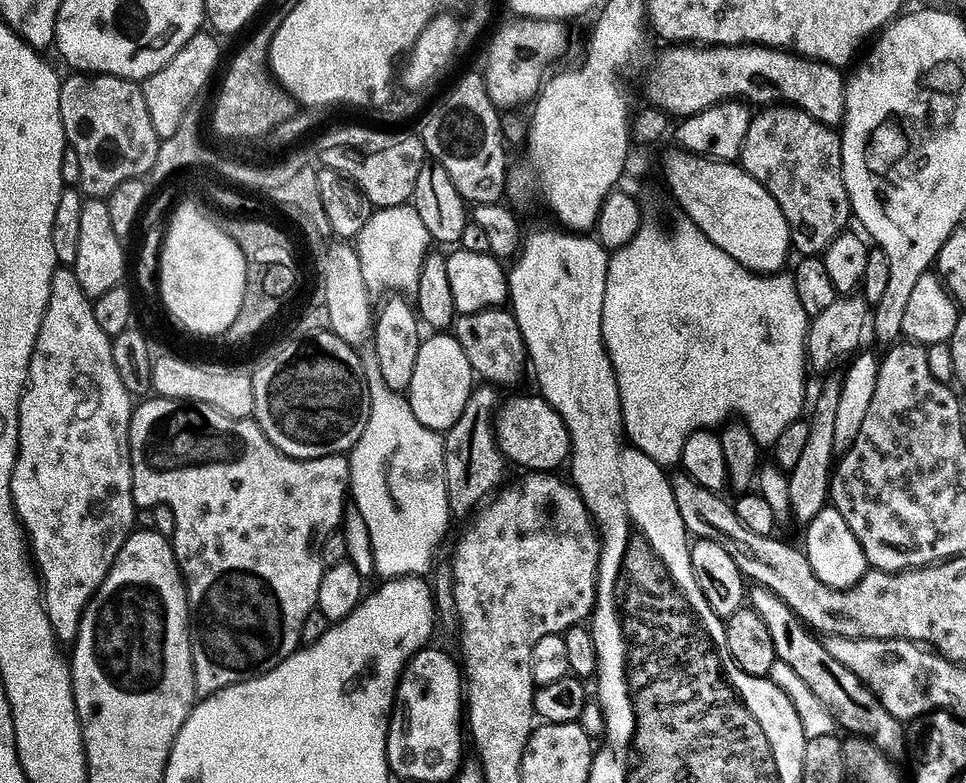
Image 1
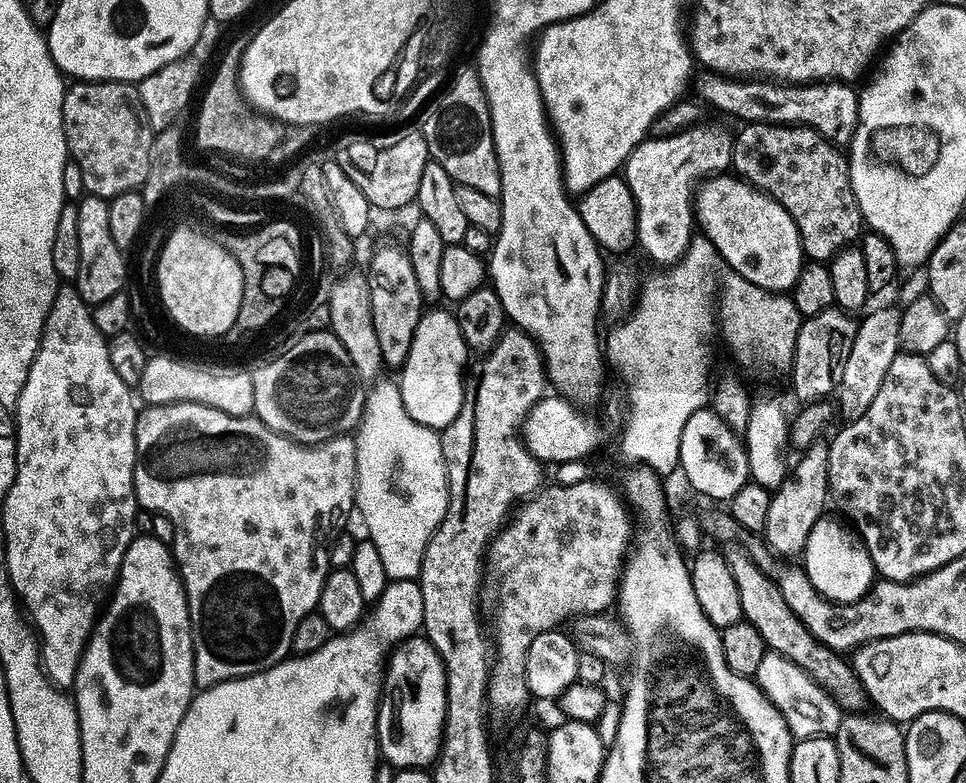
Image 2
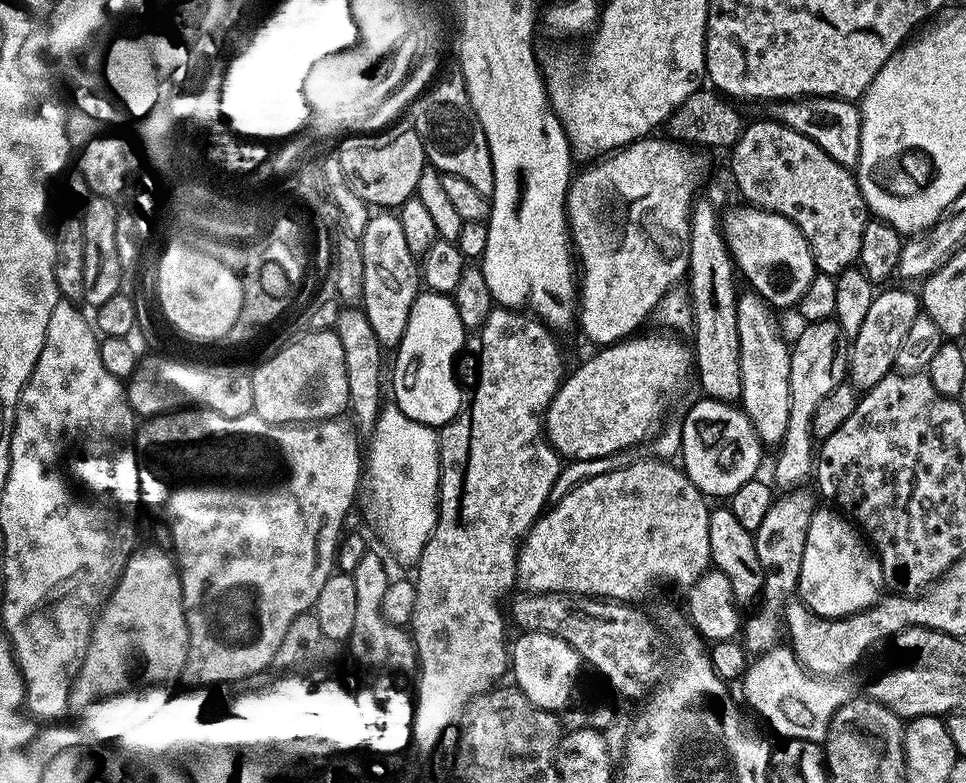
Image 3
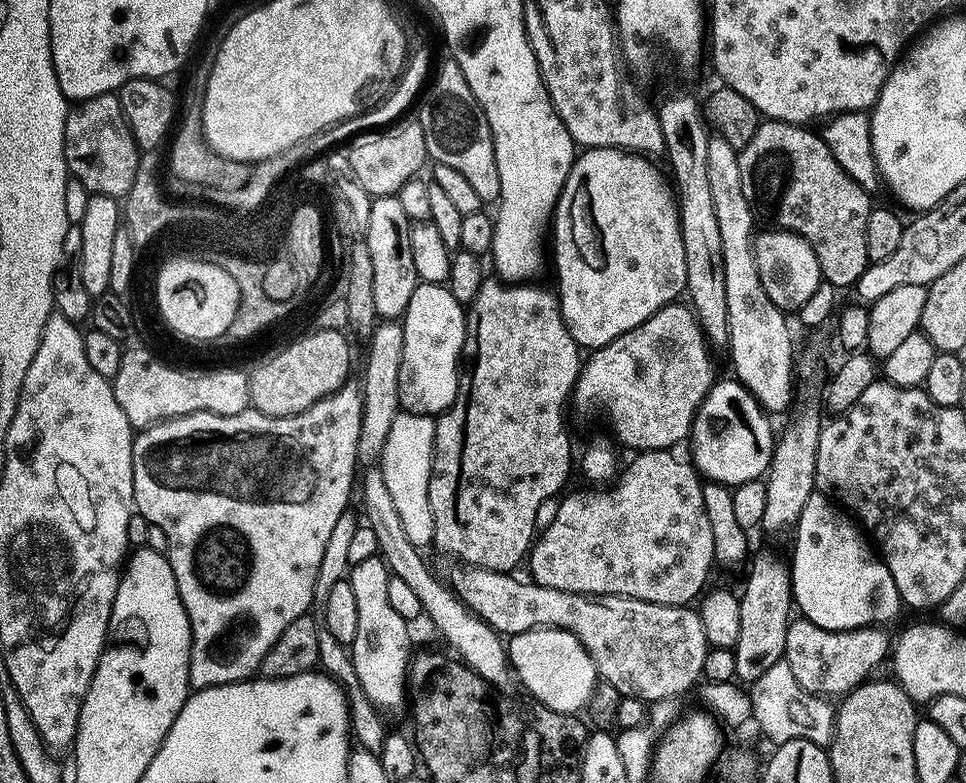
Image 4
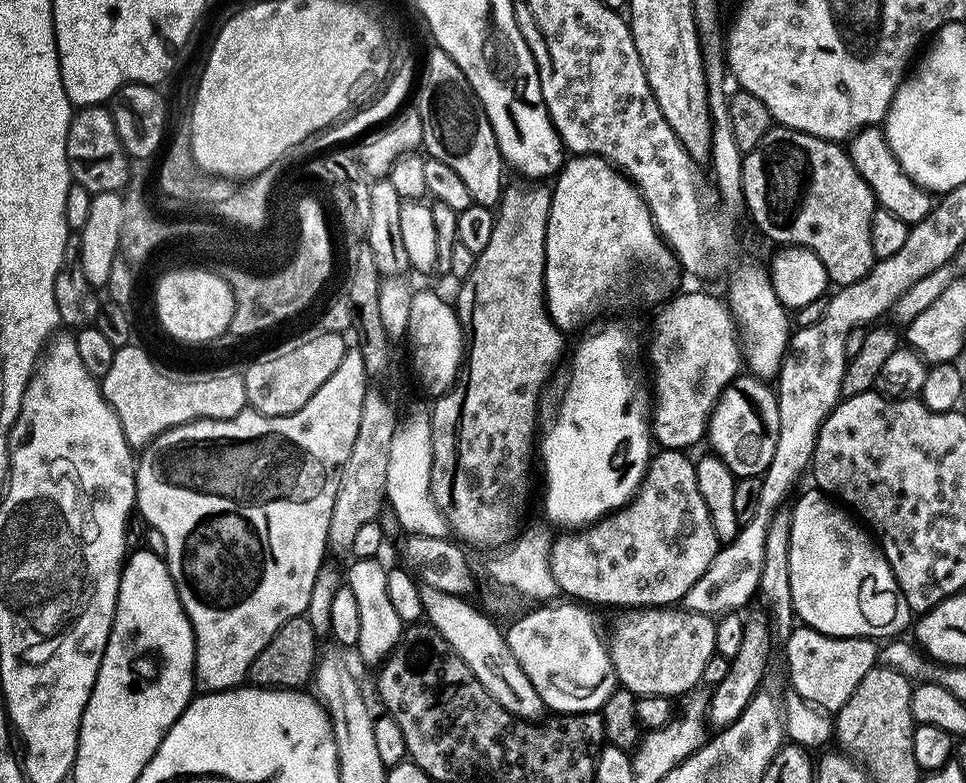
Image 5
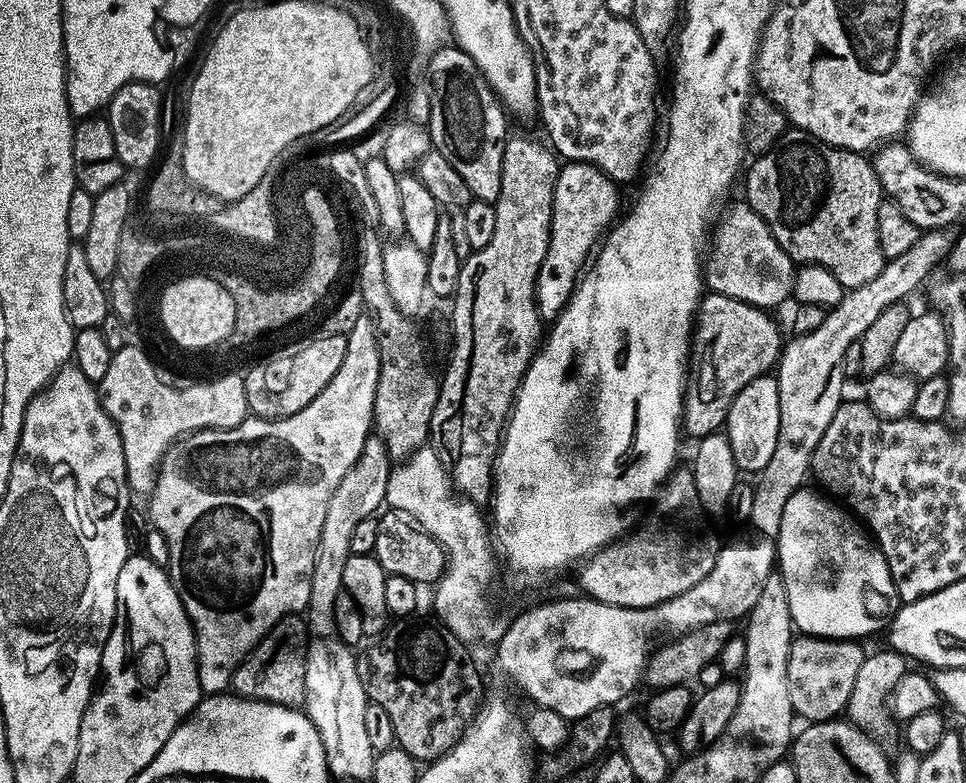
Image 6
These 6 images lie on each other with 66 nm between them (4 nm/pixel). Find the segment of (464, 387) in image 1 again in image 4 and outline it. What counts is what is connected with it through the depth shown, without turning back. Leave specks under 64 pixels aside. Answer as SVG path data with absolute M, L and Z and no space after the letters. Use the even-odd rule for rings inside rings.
M422 282L410 300L402 327L405 332L402 370L399 371L401 409L416 416L444 415L462 391L458 366L468 343L465 305L453 296L449 287Z

